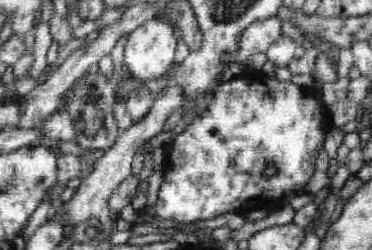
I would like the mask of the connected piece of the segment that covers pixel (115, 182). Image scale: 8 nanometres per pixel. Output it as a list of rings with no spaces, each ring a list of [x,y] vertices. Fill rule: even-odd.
[[[180,84],[164,88],[157,93],[156,99],[150,108],[150,111],[135,124],[133,123],[128,129],[119,134],[116,143],[109,147],[98,159],[92,167],[92,171],[81,180],[81,185],[76,189],[76,193],[72,199],[64,202],[62,213],[56,214],[53,210],[48,216],[48,220],[56,220],[60,224],[78,225],[80,222],[92,217],[98,218],[102,229],[106,229],[106,233],[111,233],[114,229],[112,225],[111,211],[108,205],[112,193],[116,191],[118,185],[131,175],[132,160],[139,147],[144,146],[145,142],[162,131],[166,118],[183,107],[184,88]]]

